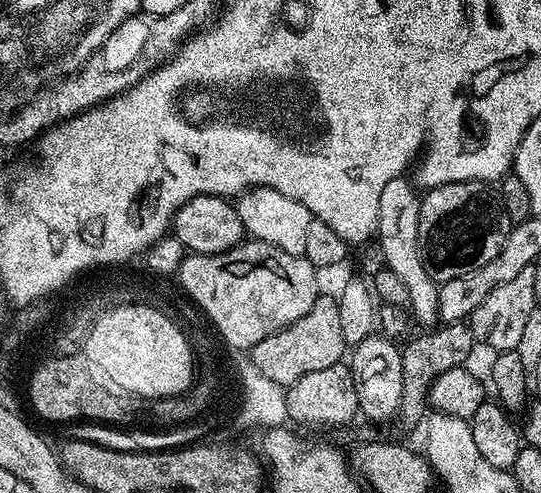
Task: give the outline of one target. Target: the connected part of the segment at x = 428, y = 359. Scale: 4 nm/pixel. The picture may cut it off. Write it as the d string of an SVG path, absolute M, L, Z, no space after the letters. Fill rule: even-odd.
M444 324L441 330L432 330L429 334L420 334L402 350L403 396L400 401L399 417L408 424L416 424L425 417L428 410L428 394L434 380L450 368L463 366L469 360L474 347L471 329L464 324Z

